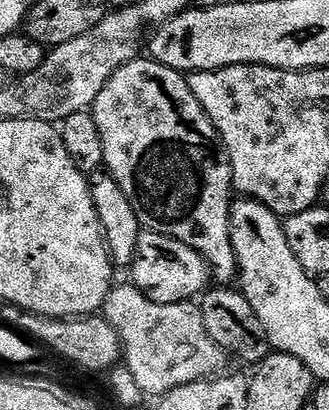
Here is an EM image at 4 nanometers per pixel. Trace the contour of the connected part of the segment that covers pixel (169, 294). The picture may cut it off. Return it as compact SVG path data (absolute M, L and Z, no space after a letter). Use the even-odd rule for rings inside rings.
M147 229L141 230L138 237L130 274L134 286L158 305L174 305L195 300L195 295L199 296L210 283L208 262L197 251L174 237Z

